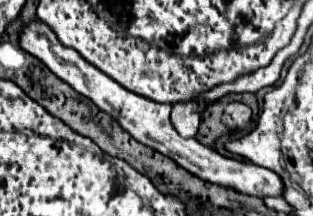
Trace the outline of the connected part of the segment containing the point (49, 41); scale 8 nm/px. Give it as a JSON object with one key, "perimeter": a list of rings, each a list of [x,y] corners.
{"perimeter":[[[33,18],[31,22],[27,22],[27,26],[23,26],[23,30],[19,32],[19,46],[25,52],[29,52],[31,56],[39,58],[51,72],[55,72],[63,82],[73,86],[79,94],[93,100],[99,108],[103,108],[109,116],[113,116],[135,140],[139,140],[141,144],[173,158],[179,166],[183,166],[191,174],[195,174],[195,176],[199,176],[199,178],[203,178],[211,184],[229,186],[229,188],[235,188],[243,194],[257,196],[257,198],[283,196],[283,182],[275,172],[261,168],[261,166],[255,166],[251,162],[225,158],[225,156],[217,154],[213,148],[197,142],[195,138],[181,138],[177,134],[177,130],[171,126],[171,120],[169,120],[171,104],[157,104],[157,102],[151,102],[151,100],[147,100],[139,94],[125,90],[115,80],[111,80],[107,74],[103,74],[99,68],[89,64],[77,50],[63,46],[59,42],[59,38],[55,36],[55,32],[45,22],[41,22],[39,18]]]}

